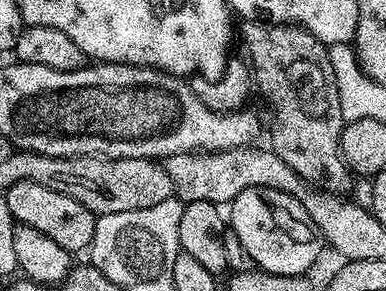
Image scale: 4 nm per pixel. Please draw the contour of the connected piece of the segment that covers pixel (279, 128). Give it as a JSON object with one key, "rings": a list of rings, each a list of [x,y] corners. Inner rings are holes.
{"rings":[[[246,21],[241,24],[242,39],[250,54],[249,66],[257,94],[262,94],[266,107],[270,110],[269,146],[311,187],[325,193],[345,196],[353,192],[356,176],[342,159],[342,128],[344,120],[340,113],[340,93],[336,89],[336,73],[332,73],[332,61],[327,44],[322,43],[312,33],[302,27],[269,21]]]}

